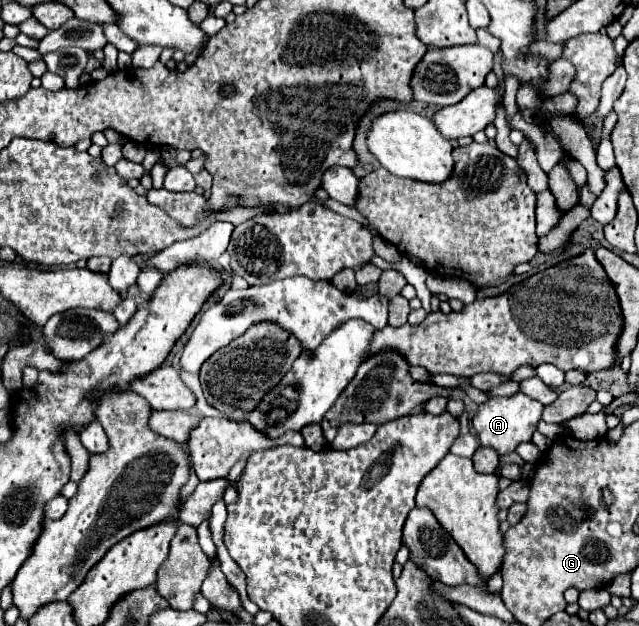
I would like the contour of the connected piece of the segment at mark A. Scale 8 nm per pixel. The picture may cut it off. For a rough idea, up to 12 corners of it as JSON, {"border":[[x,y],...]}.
{"border":[[523,393],[489,397],[471,425],[499,455],[531,441],[543,405]]}

